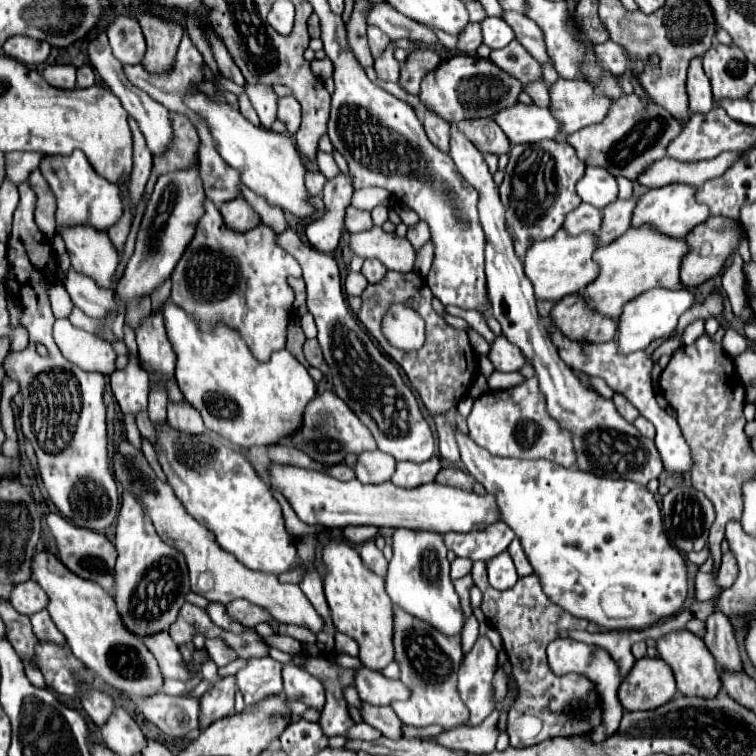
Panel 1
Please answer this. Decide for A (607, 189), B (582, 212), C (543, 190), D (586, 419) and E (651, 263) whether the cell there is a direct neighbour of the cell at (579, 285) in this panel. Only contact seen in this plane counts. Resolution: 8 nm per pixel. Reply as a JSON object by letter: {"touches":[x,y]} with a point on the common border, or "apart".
{"A":"apart","B":{"touches":[579,231]},"C":{"touches":[541,240]},"D":{"touches":[529,280]},"E":{"touches":[599,269]}}

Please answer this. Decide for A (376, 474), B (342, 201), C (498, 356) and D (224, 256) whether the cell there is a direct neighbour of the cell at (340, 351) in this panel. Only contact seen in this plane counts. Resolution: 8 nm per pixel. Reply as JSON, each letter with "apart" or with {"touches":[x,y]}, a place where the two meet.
{"A":{"touches":[387,453]},"B":{"touches":[314,248]},"C":"apart","D":{"touches":[290,255]}}

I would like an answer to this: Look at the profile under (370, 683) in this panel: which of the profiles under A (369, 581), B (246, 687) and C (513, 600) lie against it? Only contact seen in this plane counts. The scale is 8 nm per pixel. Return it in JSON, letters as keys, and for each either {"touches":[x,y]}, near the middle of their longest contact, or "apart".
{"A":{"touches":[371,669]},"B":"apart","C":"apart"}

